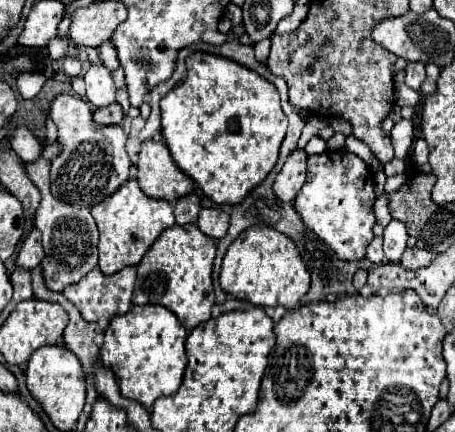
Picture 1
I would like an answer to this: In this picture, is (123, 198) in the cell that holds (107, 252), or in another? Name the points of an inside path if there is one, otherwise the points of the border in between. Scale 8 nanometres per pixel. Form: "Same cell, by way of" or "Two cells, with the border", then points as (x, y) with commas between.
Same cell, by way of (104, 244), (108, 217)

